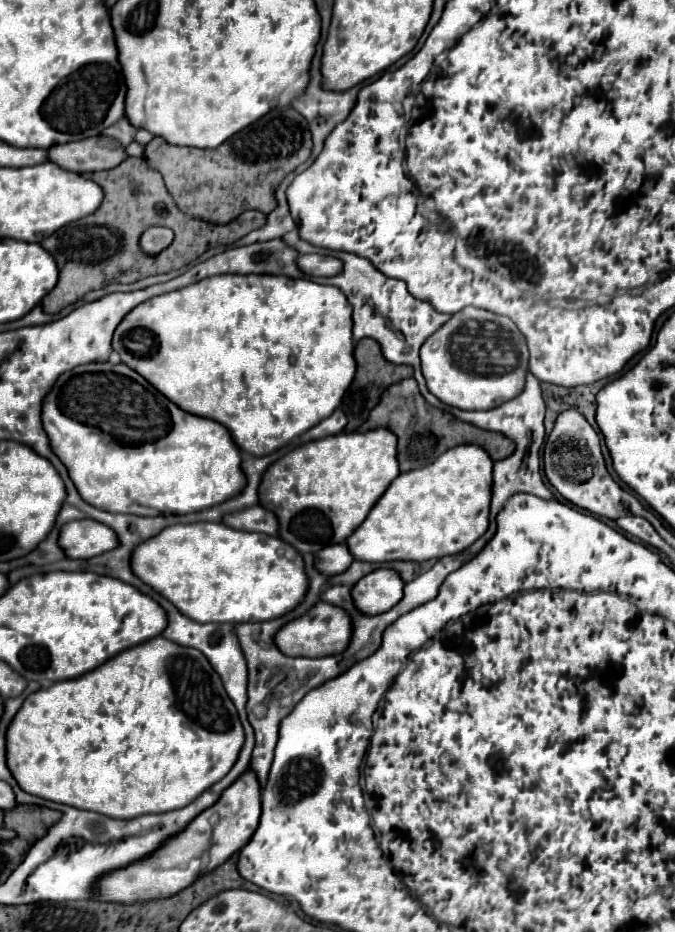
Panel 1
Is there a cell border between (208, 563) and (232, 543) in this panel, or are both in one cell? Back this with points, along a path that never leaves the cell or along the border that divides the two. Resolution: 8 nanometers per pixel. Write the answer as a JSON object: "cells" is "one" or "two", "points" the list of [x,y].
{"cells":"one","points":[[219,556]]}

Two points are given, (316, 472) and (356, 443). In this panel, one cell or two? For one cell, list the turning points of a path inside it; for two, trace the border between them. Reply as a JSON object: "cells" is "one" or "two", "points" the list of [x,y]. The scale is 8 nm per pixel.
{"cells":"one","points":[[344,446]]}

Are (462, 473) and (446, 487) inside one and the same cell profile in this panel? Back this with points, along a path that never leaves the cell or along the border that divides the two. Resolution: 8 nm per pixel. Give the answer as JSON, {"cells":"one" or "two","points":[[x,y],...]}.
{"cells":"one","points":[[456,484]]}

